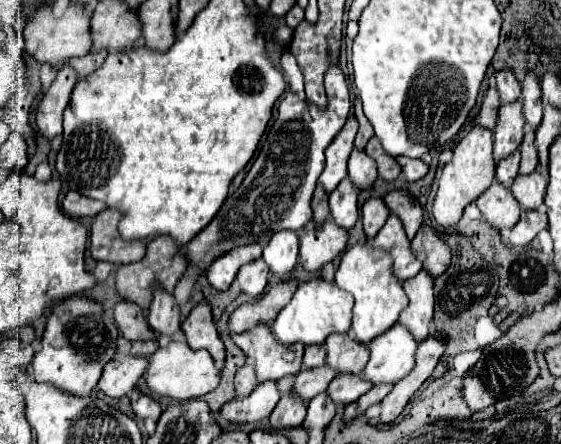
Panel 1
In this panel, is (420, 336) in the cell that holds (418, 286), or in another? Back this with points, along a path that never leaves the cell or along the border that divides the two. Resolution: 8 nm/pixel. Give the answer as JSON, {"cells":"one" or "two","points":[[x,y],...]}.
{"cells":"one","points":[[419,326]]}

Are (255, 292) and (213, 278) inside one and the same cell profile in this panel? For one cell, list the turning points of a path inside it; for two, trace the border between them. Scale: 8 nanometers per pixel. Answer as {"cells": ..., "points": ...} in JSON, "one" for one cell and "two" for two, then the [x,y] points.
{"cells":"two","points":[[234,286],[234,281],[236,279],[236,276],[238,275],[238,272],[240,271],[240,268],[262,257]]}

